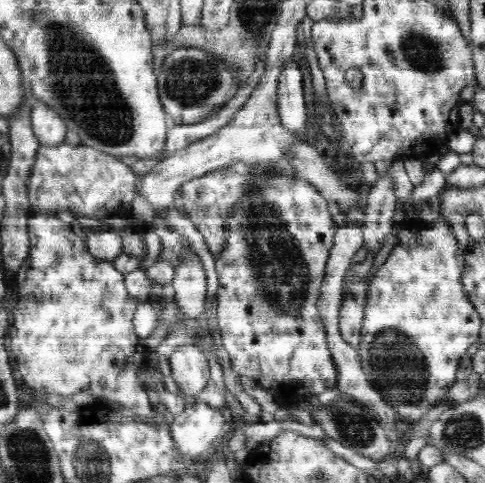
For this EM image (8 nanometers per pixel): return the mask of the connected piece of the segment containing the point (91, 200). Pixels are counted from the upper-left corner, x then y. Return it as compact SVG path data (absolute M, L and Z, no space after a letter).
M85 144L41 146L36 154L30 178L28 198L31 208L40 212L70 212L77 217L123 217L130 219L134 200L134 172L130 166L108 153Z

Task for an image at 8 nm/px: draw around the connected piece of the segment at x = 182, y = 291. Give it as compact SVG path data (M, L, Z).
M190 242L185 245L182 254L182 265L175 269L171 281L175 290L175 302L187 318L200 318L208 304L207 275L204 265L191 248Z

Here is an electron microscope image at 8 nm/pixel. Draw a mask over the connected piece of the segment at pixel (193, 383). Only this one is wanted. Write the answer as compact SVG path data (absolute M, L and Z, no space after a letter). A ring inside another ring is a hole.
M180 346L169 358L172 378L186 404L207 385L210 378L209 360L198 346Z

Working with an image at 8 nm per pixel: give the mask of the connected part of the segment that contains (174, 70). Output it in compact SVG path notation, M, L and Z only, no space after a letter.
M180 47L171 50L156 73L160 101L170 114L170 125L194 124L215 114L238 92L238 66L216 53L198 47Z

